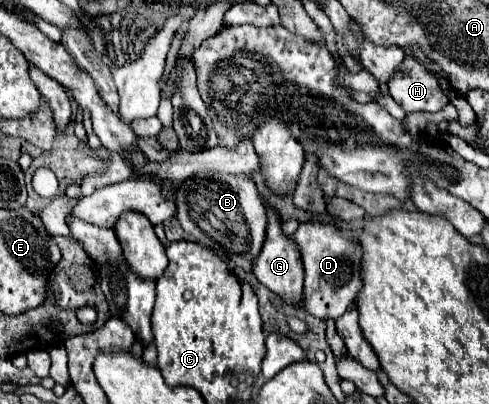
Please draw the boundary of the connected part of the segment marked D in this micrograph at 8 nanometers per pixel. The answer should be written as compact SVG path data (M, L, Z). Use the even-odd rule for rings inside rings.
M300 224L292 240L296 242L302 262L304 262L304 310L316 318L340 318L352 304L362 288L360 282L360 246L344 236L332 224Z

